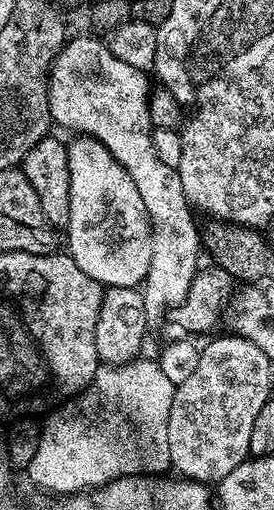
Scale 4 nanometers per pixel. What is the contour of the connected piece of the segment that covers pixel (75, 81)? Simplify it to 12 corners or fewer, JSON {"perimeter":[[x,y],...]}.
{"perimeter":[[72,37],[47,85],[52,124],[129,173],[151,222],[148,316],[182,307],[201,231],[151,140],[148,76]]}

